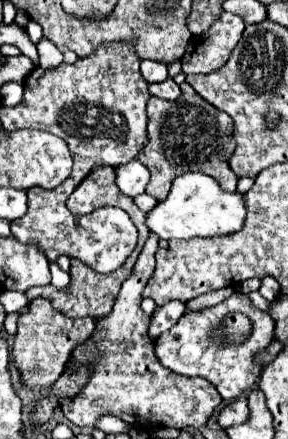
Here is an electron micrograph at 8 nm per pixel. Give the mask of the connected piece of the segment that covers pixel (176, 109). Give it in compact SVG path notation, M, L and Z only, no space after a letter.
M184 82L180 90L182 96L174 102L154 96L148 100L148 144L136 156L152 174L146 194L162 202L168 196L174 178L190 170L210 174L226 192L236 190L238 176L228 166L228 158L234 152L232 118L200 98L188 82Z

